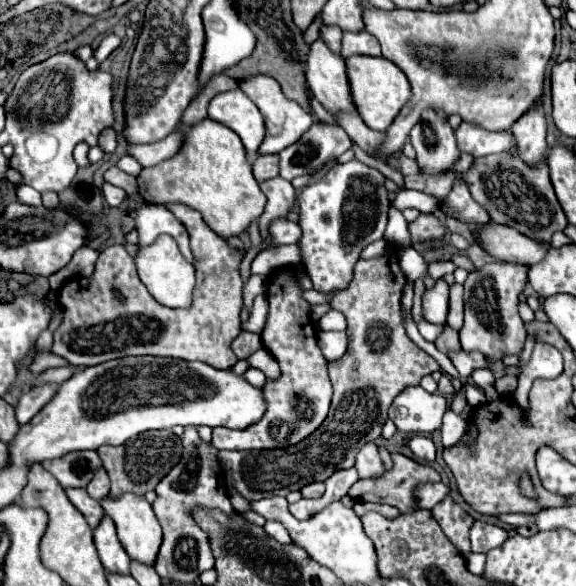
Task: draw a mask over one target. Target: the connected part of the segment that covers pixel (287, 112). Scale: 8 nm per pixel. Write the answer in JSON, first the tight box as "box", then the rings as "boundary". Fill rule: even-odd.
{"box":[238,75,312,155],"boundary":[[[258,75],[258,77],[252,77],[252,79],[246,79],[246,81],[240,81],[238,87],[258,105],[262,117],[264,117],[264,123],[266,123],[266,137],[258,149],[258,153],[266,155],[266,153],[280,153],[284,147],[296,143],[304,131],[310,129],[312,125],[312,113],[306,111],[304,107],[300,107],[296,101],[290,101],[284,97],[278,81],[274,81],[272,77],[266,77],[266,75]]]}

